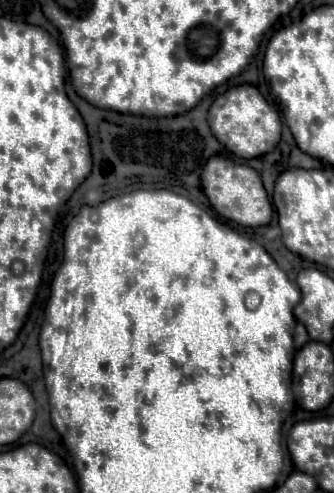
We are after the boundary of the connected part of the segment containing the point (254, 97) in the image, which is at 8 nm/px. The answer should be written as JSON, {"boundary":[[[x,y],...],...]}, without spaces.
{"boundary":[[[238,85],[218,95],[208,111],[208,123],[214,137],[242,159],[266,155],[280,141],[280,117],[254,85]]]}

